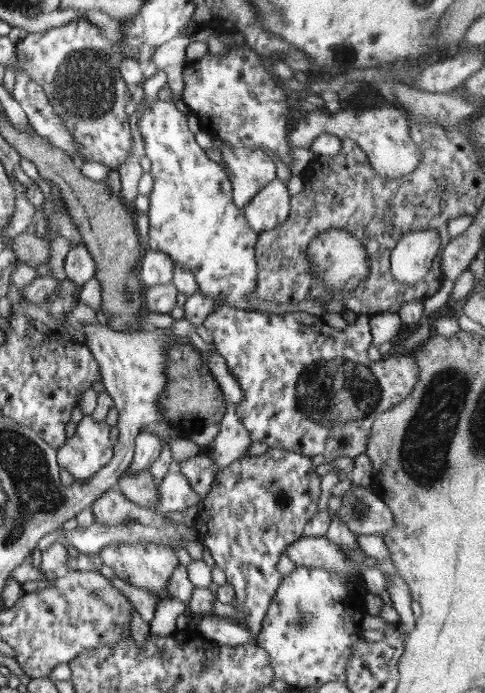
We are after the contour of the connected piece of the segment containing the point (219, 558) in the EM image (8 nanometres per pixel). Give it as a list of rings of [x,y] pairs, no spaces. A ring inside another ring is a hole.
[[[270,449],[261,456],[248,457],[244,455],[242,458],[238,458],[232,462],[228,467],[225,467],[222,471],[218,471],[215,474],[214,481],[211,485],[210,493],[204,502],[200,503],[200,512],[197,515],[197,519],[194,523],[194,530],[198,536],[198,540],[203,546],[208,548],[212,554],[212,558],[215,560],[215,564],[218,565],[226,574],[228,584],[232,584],[236,590],[236,598],[232,604],[236,610],[240,610],[246,614],[242,626],[246,626],[248,631],[252,631],[252,637],[258,638],[258,633],[262,626],[262,621],[266,616],[269,605],[271,604],[274,594],[278,591],[278,588],[282,585],[283,575],[276,570],[276,564],[280,560],[280,555],[286,550],[288,544],[300,539],[303,535],[304,526],[317,514],[318,501],[321,494],[321,470],[314,469],[314,464],[310,457],[297,454],[296,452],[284,451],[283,449]]]

